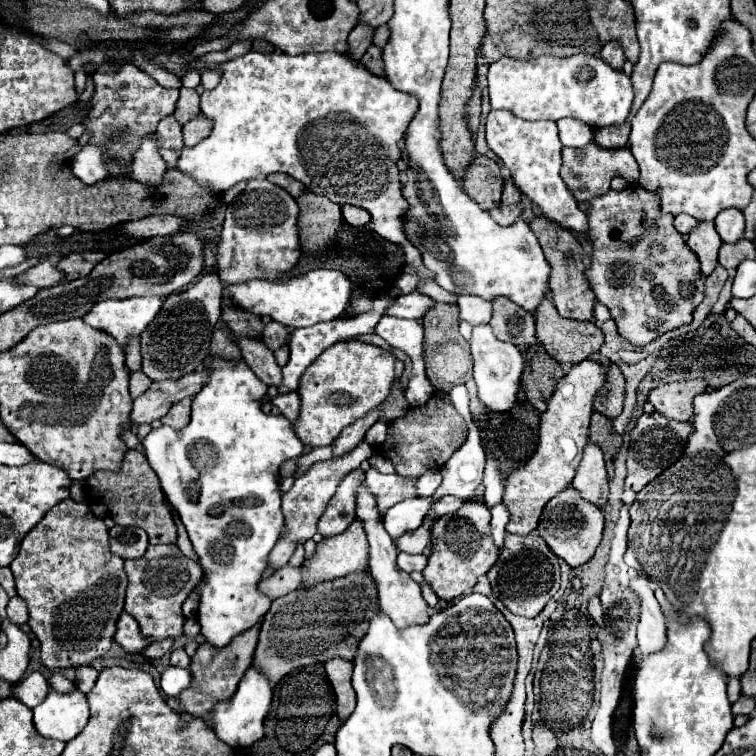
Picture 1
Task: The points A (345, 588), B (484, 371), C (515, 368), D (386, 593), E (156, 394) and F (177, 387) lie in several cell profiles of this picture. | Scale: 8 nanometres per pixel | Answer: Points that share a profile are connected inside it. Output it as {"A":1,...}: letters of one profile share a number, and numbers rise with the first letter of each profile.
{"A":1,"B":2,"C":2,"D":3,"E":4,"F":4}

